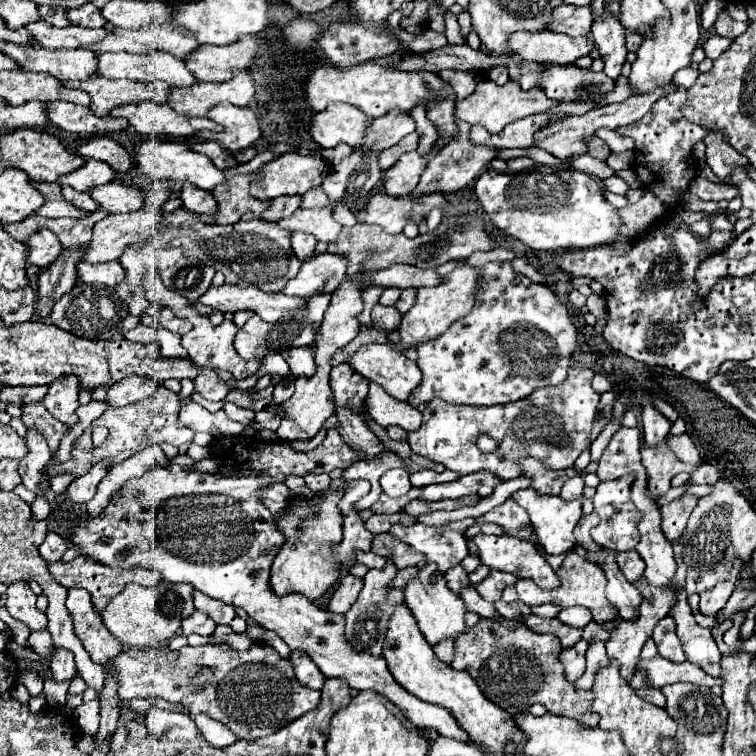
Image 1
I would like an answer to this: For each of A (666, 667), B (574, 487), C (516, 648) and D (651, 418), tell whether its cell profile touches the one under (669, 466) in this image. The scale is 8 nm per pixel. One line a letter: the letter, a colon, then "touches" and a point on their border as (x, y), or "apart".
A: apart
B: apart
C: apart
D: touches (652, 446)

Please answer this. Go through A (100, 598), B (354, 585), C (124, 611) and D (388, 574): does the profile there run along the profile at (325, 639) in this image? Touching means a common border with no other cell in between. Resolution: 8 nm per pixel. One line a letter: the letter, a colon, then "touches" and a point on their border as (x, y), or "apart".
A: touches (123, 568)
B: touches (334, 611)
C: touches (180, 582)
D: touches (344, 631)

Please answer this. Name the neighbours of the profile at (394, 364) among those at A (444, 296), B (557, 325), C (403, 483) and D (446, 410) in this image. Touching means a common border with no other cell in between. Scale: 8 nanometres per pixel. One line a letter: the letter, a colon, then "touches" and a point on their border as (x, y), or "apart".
A: touches (395, 350)
B: touches (420, 381)
C: apart
D: apart

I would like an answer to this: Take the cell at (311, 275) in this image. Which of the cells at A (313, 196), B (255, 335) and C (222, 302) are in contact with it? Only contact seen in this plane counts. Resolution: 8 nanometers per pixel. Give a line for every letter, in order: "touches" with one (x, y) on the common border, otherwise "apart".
A: apart
B: touches (318, 293)
C: touches (293, 295)

